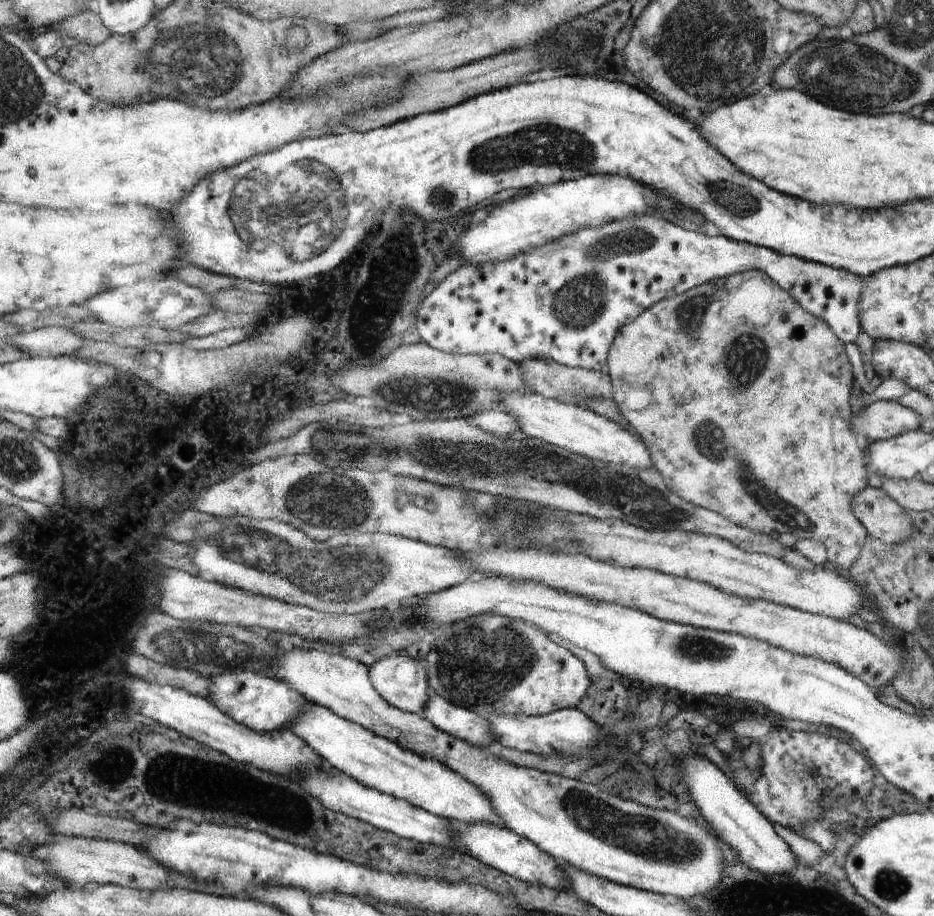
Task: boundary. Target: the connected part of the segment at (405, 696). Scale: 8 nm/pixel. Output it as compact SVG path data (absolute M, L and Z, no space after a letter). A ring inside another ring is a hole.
M404 653L393 656L378 656L378 654L374 654L373 657L373 661L370 661L367 665L370 684L374 685L378 696L384 698L386 704L390 704L394 708L422 717L426 702L430 699L428 682L426 682L427 670L424 670L424 666L420 666L420 662L416 662L410 657L404 658Z

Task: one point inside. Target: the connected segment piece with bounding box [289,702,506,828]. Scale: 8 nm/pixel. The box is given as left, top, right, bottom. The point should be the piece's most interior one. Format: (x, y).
(382, 764)

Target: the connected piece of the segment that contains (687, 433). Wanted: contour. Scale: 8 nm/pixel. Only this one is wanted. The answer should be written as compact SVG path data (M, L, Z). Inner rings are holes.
M751 269L710 280L682 295L663 299L642 312L633 322L624 324L616 341L609 348L606 373L610 376L613 398L626 420L626 425L642 439L652 454L653 466L665 477L666 484L673 492L691 504L726 516L733 524L746 526L754 532L770 535L772 532L789 533L799 539L818 540L826 546L827 566L841 572L849 570L858 560L861 549L870 536L865 525L854 514L853 508L854 496L865 490L868 470L864 464L864 450L860 452L854 438L856 434L850 430L854 418L848 404L850 386L838 384L838 372L846 362L848 358L844 354L844 344L822 318L812 316L808 310L802 308L794 296L790 296L780 285L773 282L766 272ZM721 288L727 289L726 300L718 302L714 300L714 296Z

